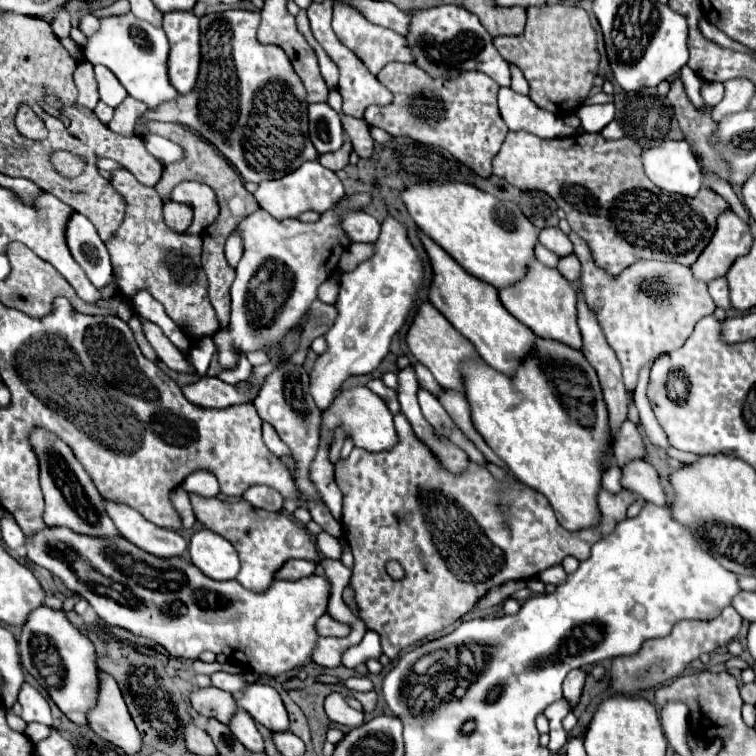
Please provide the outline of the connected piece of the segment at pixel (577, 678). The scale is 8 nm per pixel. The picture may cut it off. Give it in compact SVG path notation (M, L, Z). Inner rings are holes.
M572 670L566 678L564 678L564 698L570 704L570 708L574 710L580 702L582 696L582 688L584 688L584 680L586 680L586 672L584 670Z

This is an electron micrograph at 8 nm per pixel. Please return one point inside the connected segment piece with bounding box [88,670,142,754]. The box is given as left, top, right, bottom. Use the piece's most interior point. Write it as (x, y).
(114, 723)

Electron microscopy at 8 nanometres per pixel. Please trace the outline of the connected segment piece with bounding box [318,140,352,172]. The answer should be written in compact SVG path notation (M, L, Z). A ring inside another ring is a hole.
M346 140L346 142L344 142L344 146L342 146L338 152L334 152L334 154L322 154L318 162L320 162L324 168L328 168L328 170L338 172L338 170L346 168L350 152L352 152L352 146L350 146L350 142Z

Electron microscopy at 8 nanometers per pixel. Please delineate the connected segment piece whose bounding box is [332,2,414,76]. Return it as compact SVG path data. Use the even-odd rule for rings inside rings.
M334 2L334 20L332 20L332 28L338 36L338 40L350 48L352 52L356 52L356 56L364 62L364 66L376 76L388 62L414 62L414 56L410 56L410 48L406 48L406 40L404 36L396 34L394 30L370 24L362 14L358 14L352 8L346 8L344 4Z

